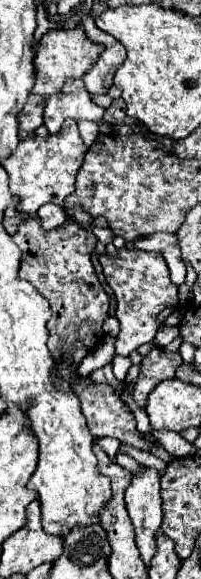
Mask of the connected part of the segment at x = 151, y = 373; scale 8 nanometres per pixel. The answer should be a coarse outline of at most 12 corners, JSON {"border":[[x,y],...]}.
{"border":[[153,348],[141,362],[133,396],[139,408],[149,392],[173,378],[179,352]]}

